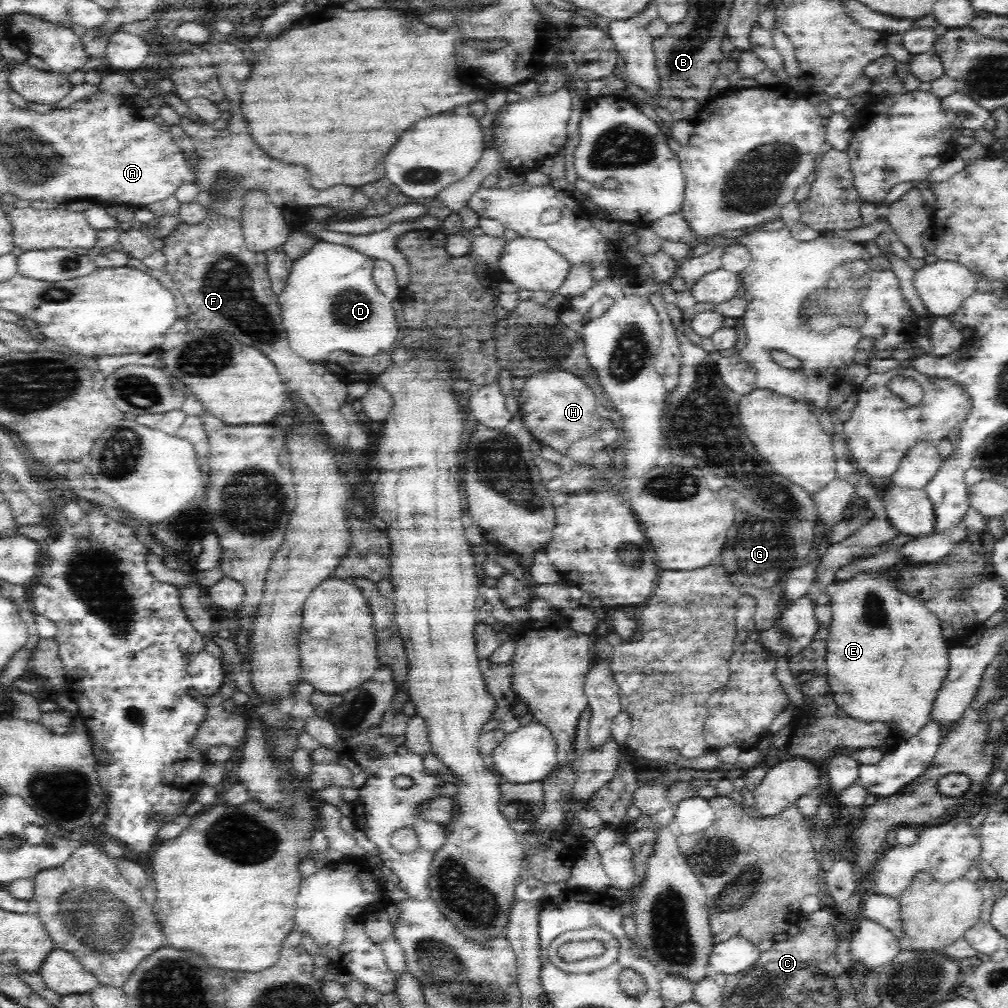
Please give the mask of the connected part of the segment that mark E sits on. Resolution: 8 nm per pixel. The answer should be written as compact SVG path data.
M886 570L876 572L876 574L874 574L874 572L859 573L856 574L856 576L852 576L849 580L842 580L840 582L834 580L833 586L827 588L826 594L829 599L829 609L832 608L831 622L830 625L828 625L828 636L825 639L827 650L826 670L829 690L832 692L834 702L846 715L860 722L894 721L898 726L900 737L911 739L918 730L928 722L928 718L931 718L934 701L938 693L940 693L949 672L949 645L943 635L939 619L934 614L931 614L920 600L916 600L913 596L908 596L908 594L900 589L900 586L896 586L892 574L886 572Z

